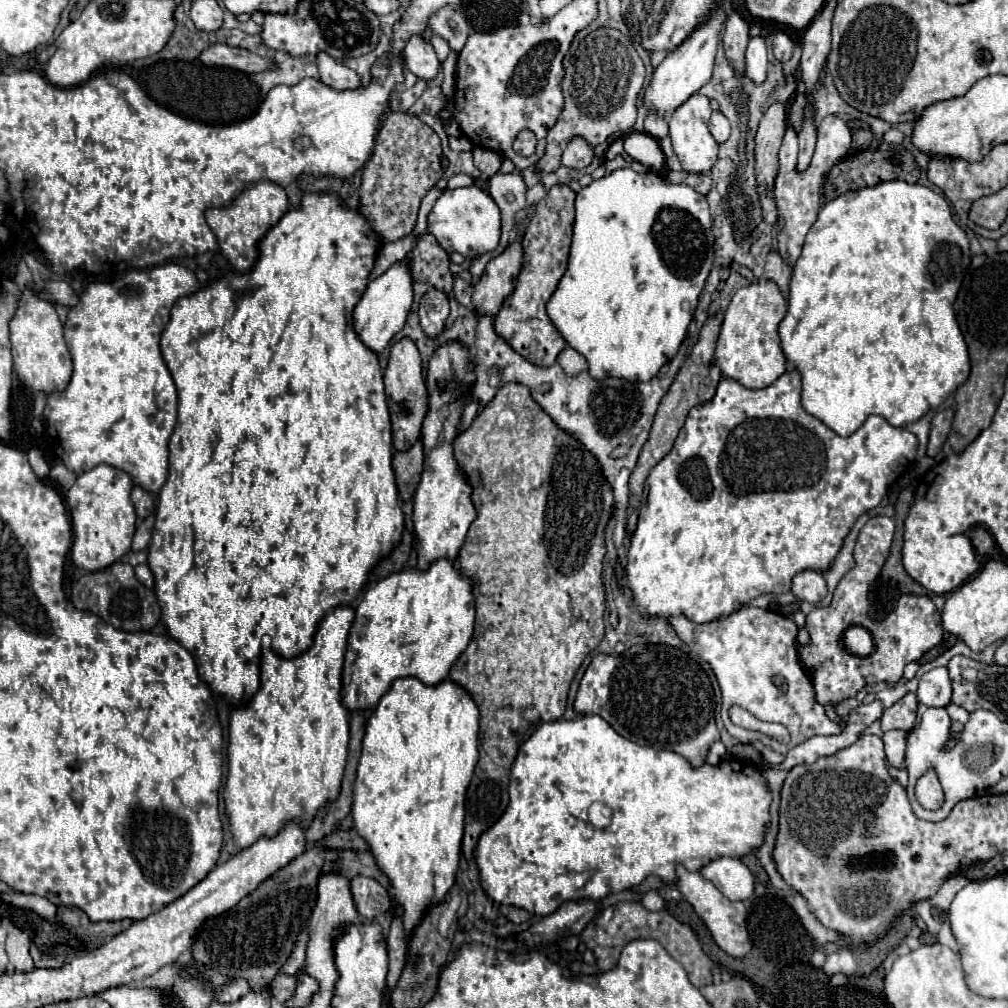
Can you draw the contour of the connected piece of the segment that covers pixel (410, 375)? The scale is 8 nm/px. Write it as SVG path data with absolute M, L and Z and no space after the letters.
M401 339L391 347L389 363L385 369L385 395L391 407L393 447L397 451L409 451L421 437L421 423L427 413L427 391L421 377L421 357L415 343L409 339Z

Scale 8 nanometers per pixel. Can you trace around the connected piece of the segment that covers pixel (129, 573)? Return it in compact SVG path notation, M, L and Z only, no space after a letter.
M115 563L103 571L83 575L71 591L71 601L77 609L101 617L119 631L151 631L161 617L157 597L151 589L141 585L129 563Z

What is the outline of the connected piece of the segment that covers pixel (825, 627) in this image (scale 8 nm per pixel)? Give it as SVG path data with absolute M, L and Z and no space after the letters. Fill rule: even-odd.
M873 517L867 521L867 525L861 529L857 543L855 543L855 567L839 581L835 589L835 597L829 607L817 607L807 615L805 629L809 631L811 641L807 645L799 647L799 659L801 663L811 671L813 687L815 687L815 701L821 705L837 705L845 699L855 697L861 689L873 683L897 683L903 677L903 667L907 663L919 661L929 649L933 649L941 637L941 613L933 605L933 601L927 595L903 595L895 611L887 615L881 623L871 623L869 611L869 599L867 591L873 579L879 575L891 547L895 523L889 517ZM861 625L865 627L875 643L875 649L867 657L853 655L843 645L843 633L853 627Z

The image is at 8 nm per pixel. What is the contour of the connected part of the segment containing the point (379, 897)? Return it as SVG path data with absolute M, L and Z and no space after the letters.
M361 875L353 877L351 893L359 915L367 921L373 921L379 913L385 913L391 909L389 893L371 877L361 877Z

